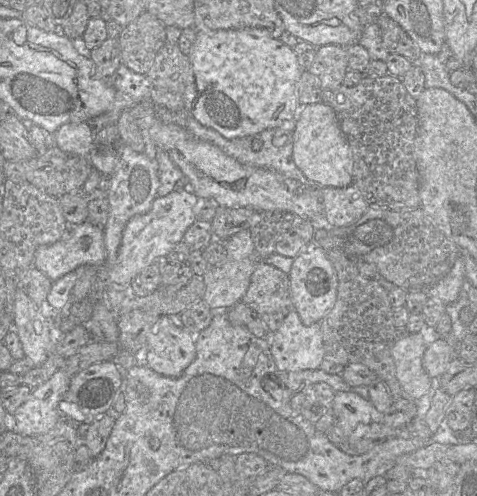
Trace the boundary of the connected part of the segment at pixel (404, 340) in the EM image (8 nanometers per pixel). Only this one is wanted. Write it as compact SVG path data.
M434 330L411 333L399 337L392 347L397 380L403 392L412 400L419 400L431 390L432 379L423 367L423 356Z

